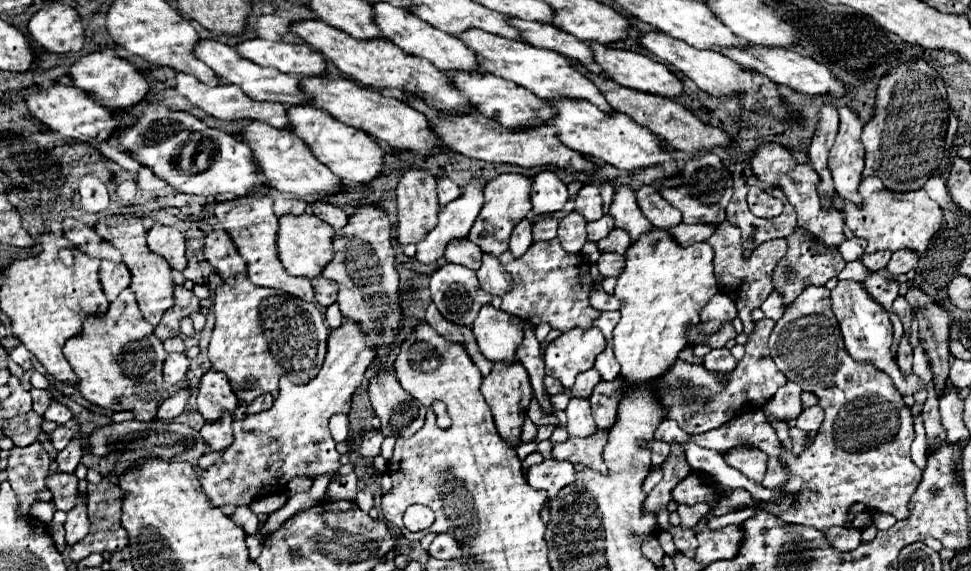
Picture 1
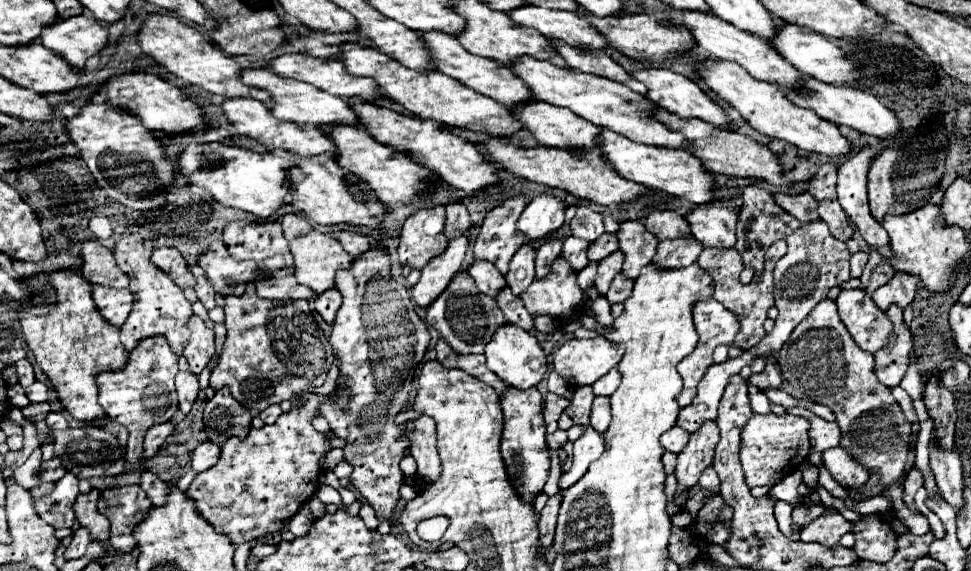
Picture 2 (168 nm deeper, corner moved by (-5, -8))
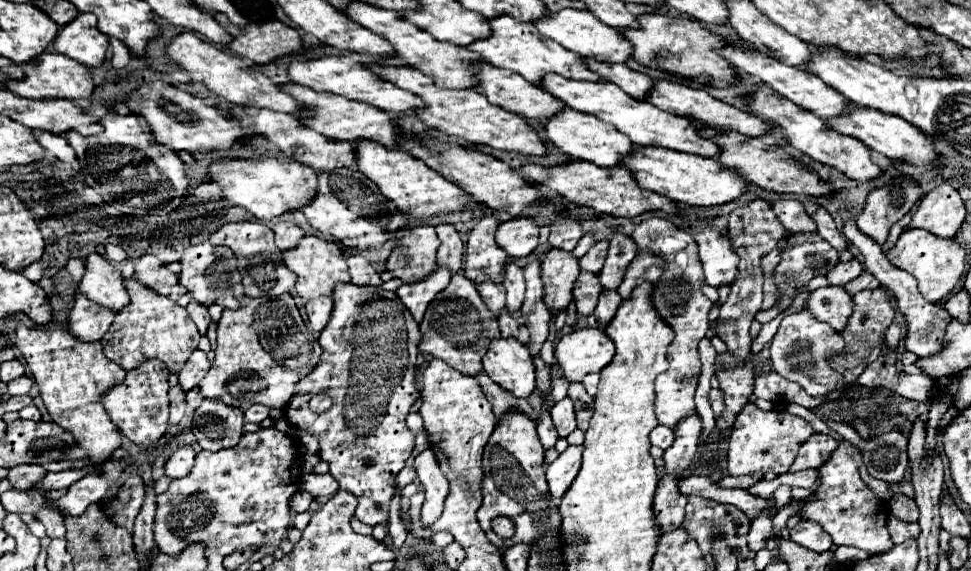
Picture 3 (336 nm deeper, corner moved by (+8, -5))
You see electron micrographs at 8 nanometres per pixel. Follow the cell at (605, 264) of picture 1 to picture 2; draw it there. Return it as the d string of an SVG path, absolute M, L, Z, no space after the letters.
M618 274L618 276L614 278L614 284L610 286L610 292L606 294L606 300L610 300L610 304L620 304L620 302L624 302L626 296L632 294L632 286L634 286L634 282L630 282L630 280L626 280L622 274Z

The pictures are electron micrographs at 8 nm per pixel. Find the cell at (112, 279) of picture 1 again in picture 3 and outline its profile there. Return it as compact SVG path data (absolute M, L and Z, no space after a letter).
M77 293L69 317L69 329L75 337L83 341L97 341L103 339L113 319L115 319L113 309L105 309L103 305L93 305L93 301L89 301L83 293Z

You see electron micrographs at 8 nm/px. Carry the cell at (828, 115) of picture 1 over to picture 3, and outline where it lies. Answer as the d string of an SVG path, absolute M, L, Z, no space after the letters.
M815 205L811 211L811 217L817 223L817 233L835 249L845 249L847 247L847 239L843 237L843 233L835 227L833 217L827 213L827 209L823 205Z

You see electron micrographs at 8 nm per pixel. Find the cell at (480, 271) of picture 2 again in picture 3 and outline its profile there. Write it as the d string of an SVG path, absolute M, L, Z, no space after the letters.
M483 281L481 285L477 285L477 291L481 293L481 299L485 301L485 305L495 313L499 315L499 311L505 307L505 289L501 283L489 283L489 281Z

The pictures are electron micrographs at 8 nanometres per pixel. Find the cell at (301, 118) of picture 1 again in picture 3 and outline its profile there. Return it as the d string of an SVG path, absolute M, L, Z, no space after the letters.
M353 141L357 171L369 177L381 193L391 199L403 213L425 219L437 213L461 211L469 203L469 195L463 193L455 183L443 179L437 171L429 169L421 159L411 157L403 149L389 149L375 141Z

